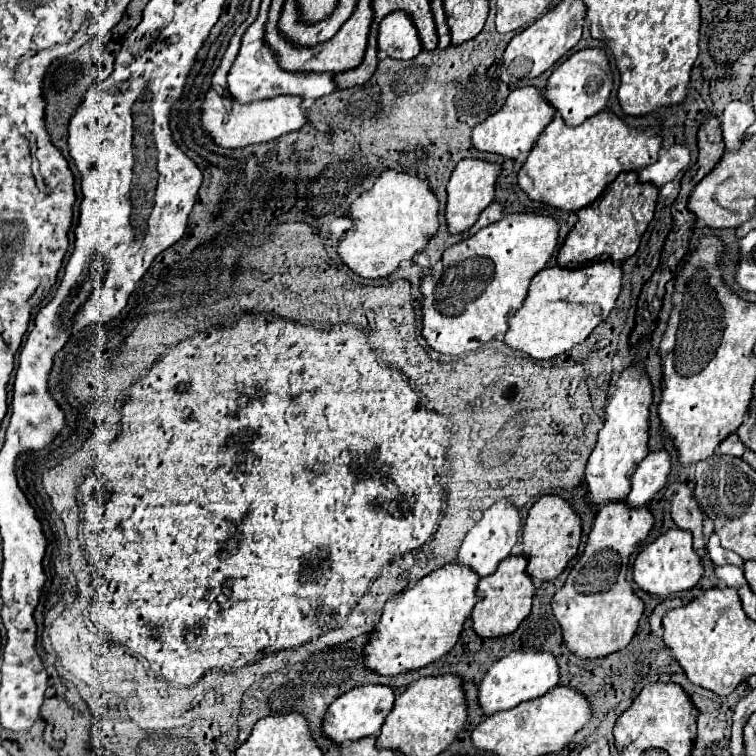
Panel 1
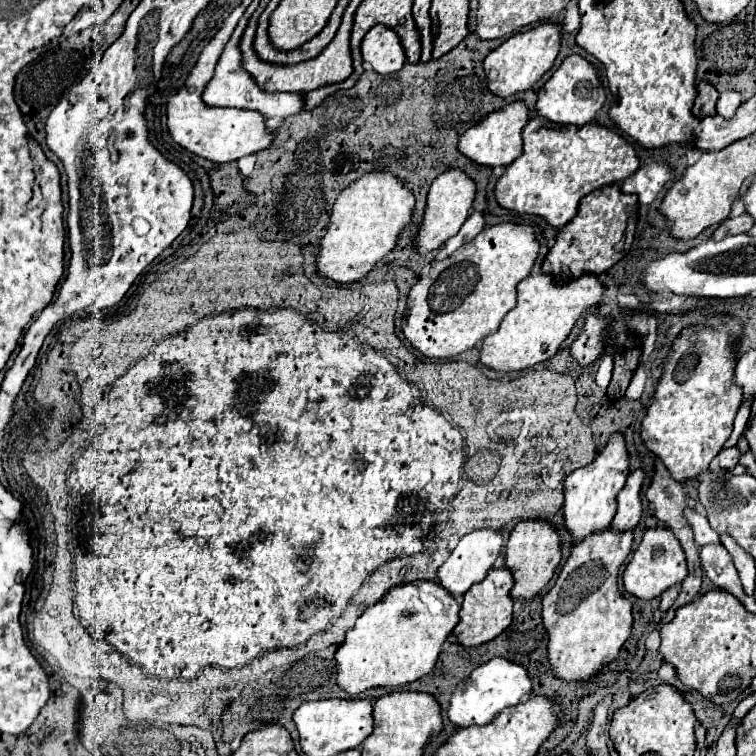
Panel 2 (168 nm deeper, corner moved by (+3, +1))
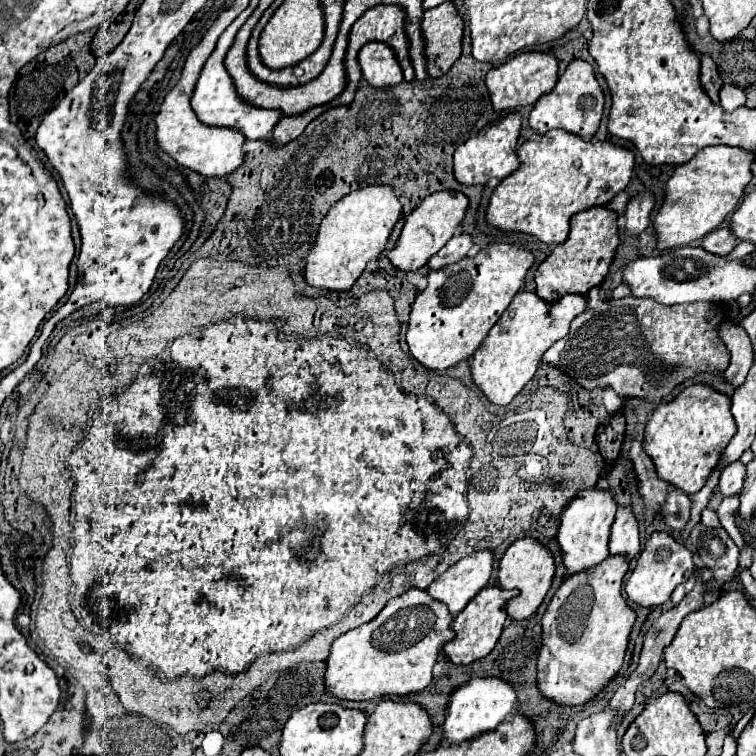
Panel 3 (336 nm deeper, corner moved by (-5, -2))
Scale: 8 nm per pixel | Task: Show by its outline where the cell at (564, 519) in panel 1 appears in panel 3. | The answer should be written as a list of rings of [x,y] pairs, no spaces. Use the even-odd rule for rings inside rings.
[[[522,537],[516,539],[504,553],[502,561],[500,561],[500,569],[498,569],[498,585],[502,589],[518,589],[520,595],[510,599],[508,603],[508,615],[512,619],[526,619],[530,617],[540,603],[544,601],[552,579],[556,575],[556,563],[554,563],[554,555],[548,547],[544,547],[538,539],[534,537]]]

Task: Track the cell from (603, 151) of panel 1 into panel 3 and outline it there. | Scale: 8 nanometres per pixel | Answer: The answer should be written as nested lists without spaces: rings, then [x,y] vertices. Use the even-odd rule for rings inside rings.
[[[560,129],[544,133],[538,141],[522,143],[518,149],[518,157],[520,167],[494,189],[486,219],[492,227],[504,231],[524,231],[544,243],[562,243],[570,233],[570,217],[594,205],[608,203],[618,191],[622,191],[630,183],[634,171],[634,153],[630,149],[608,141],[586,141]]]

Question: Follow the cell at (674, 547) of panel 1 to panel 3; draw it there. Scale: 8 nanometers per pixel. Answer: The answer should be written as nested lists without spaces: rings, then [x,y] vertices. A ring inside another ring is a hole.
[[[656,531],[650,535],[650,539],[644,545],[644,551],[640,553],[636,567],[630,575],[630,579],[626,581],[626,595],[630,601],[642,605],[642,607],[658,607],[662,603],[666,603],[672,595],[672,591],[688,581],[694,575],[696,567],[694,567],[694,559],[692,559],[692,551],[688,551],[682,543],[678,543],[672,535],[668,535],[666,531]]]

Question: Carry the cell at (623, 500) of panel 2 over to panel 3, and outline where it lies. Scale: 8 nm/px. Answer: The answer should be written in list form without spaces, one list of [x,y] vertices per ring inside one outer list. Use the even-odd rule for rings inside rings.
[[[620,507],[616,513],[616,521],[610,533],[610,553],[622,553],[634,557],[640,549],[640,531],[638,519],[632,507]]]

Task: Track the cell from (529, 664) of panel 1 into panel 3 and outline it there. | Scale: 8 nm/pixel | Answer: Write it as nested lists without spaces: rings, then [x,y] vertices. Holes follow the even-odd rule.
[[[474,677],[466,685],[458,687],[448,703],[446,709],[446,723],[444,723],[444,739],[448,743],[462,743],[472,739],[480,733],[494,731],[504,719],[508,719],[516,711],[518,693],[512,683],[506,679],[496,677]]]

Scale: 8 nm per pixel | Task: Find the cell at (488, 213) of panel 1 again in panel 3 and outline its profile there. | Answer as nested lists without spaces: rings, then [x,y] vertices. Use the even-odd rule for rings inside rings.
[[[460,233],[460,235],[454,235],[430,261],[430,269],[440,269],[440,267],[446,267],[450,263],[458,263],[462,257],[468,255],[472,247],[472,235],[468,233]]]

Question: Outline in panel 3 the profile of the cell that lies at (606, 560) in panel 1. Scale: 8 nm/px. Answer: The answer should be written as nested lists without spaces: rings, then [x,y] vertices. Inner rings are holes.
[[[610,555],[602,563],[570,575],[554,593],[544,617],[542,617],[542,649],[538,655],[538,687],[560,705],[582,705],[596,697],[602,687],[620,671],[628,649],[628,637],[632,633],[636,613],[622,597],[622,579],[628,571],[626,555]]]

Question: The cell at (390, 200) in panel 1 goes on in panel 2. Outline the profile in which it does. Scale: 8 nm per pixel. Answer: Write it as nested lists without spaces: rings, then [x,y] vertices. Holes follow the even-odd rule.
[[[370,172],[346,186],[330,214],[330,222],[320,240],[316,272],[334,282],[360,282],[376,262],[380,262],[394,246],[396,236],[410,222],[414,210],[414,194],[400,184],[390,172]]]

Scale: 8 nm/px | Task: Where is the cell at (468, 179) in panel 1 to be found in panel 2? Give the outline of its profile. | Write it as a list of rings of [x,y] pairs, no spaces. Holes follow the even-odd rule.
[[[446,170],[446,172],[442,172],[432,182],[432,186],[428,190],[424,218],[420,222],[418,232],[412,236],[412,248],[418,254],[426,254],[426,252],[432,252],[432,250],[440,248],[450,236],[454,236],[460,230],[460,226],[470,216],[474,196],[476,196],[476,184],[464,172],[460,172],[460,170]]]

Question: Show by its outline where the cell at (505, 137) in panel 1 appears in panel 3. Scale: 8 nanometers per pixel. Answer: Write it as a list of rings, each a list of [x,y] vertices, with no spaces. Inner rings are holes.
[[[508,113],[506,117],[478,131],[474,137],[470,137],[454,151],[454,177],[464,185],[484,185],[490,177],[504,179],[510,173],[514,173],[516,167],[520,165],[520,159],[516,153],[520,129],[522,129],[522,115]]]

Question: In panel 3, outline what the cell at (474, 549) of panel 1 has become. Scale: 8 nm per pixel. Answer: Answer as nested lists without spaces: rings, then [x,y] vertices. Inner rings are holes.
[[[478,549],[446,569],[426,589],[434,599],[446,603],[452,615],[460,613],[470,599],[486,587],[494,571],[494,555],[490,549]]]

